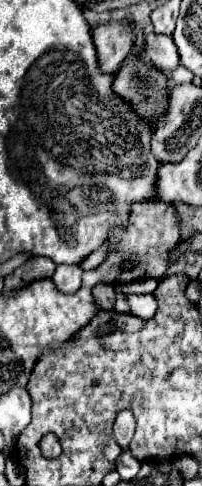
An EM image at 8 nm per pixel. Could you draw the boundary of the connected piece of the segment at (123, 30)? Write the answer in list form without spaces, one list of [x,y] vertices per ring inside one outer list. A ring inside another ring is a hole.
[[[105,22],[93,30],[93,40],[99,54],[99,66],[105,72],[115,72],[133,48],[133,22]]]

